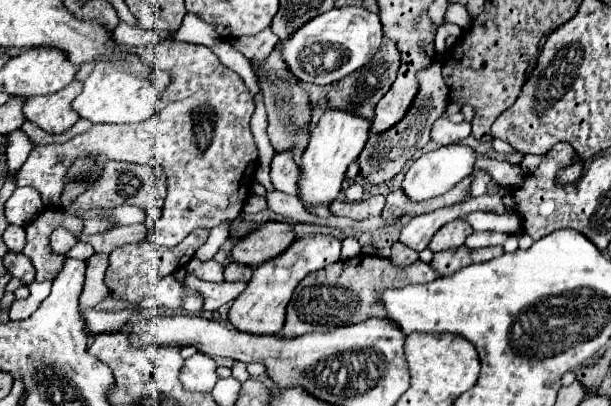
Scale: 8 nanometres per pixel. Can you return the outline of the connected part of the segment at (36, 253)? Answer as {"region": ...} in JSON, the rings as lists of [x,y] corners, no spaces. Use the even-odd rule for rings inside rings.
{"region":[[[52,208],[42,212],[34,222],[26,226],[26,246],[22,250],[24,256],[28,256],[36,268],[36,280],[50,280],[64,264],[64,256],[52,254],[50,248],[50,234],[54,228],[64,226],[74,234],[82,232],[82,220],[64,214],[62,208]]]}

